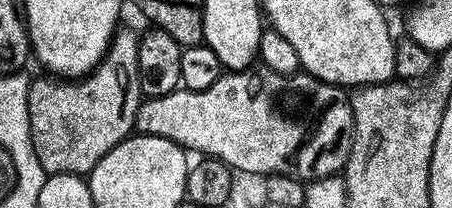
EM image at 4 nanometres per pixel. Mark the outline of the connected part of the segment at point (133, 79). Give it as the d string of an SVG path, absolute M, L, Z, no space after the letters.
M126 24L120 25L111 37L111 47L91 73L74 80L43 76L47 78L31 82L27 97L29 128L44 175L90 175L93 167L114 146L131 137L137 108L144 99L137 76L140 37L140 31L130 30Z

